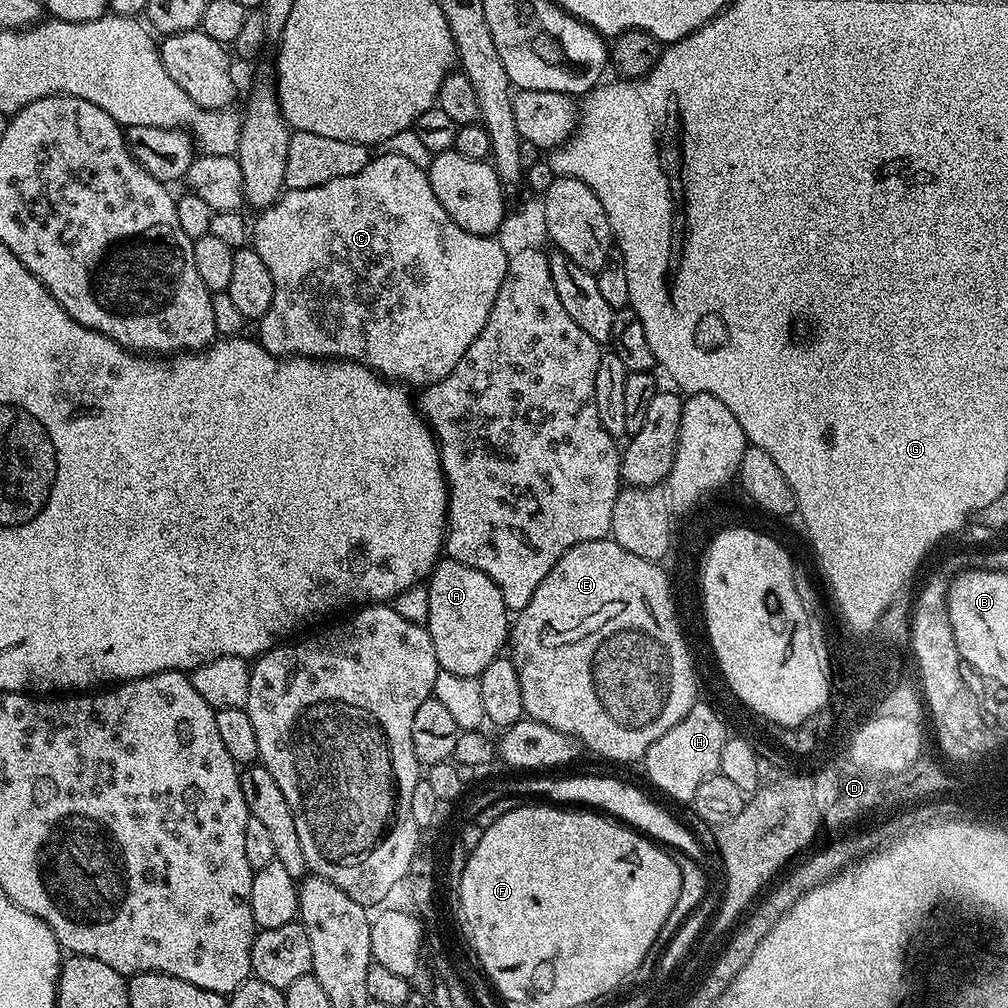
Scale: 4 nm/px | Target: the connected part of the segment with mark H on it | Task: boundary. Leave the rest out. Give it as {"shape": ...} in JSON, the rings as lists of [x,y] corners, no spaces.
{"shape":[[[698,702],[688,711],[686,718],[682,718],[682,722],[670,726],[658,742],[648,747],[642,767],[649,782],[658,791],[665,792],[672,800],[691,802],[700,783],[719,773],[722,750],[728,739],[730,732],[723,718],[710,705]]]}

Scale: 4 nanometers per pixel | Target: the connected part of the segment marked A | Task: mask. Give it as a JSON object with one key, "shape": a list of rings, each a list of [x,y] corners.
{"shape":[[[451,558],[441,559],[437,563],[426,581],[426,587],[430,594],[430,618],[426,627],[434,642],[434,654],[440,663],[440,670],[478,678],[486,666],[490,666],[490,662],[494,662],[503,653],[500,652],[503,648],[505,651],[510,636],[510,613],[502,598],[502,590],[498,590],[498,586],[494,586],[494,582],[486,578],[482,570],[474,570]]]}

